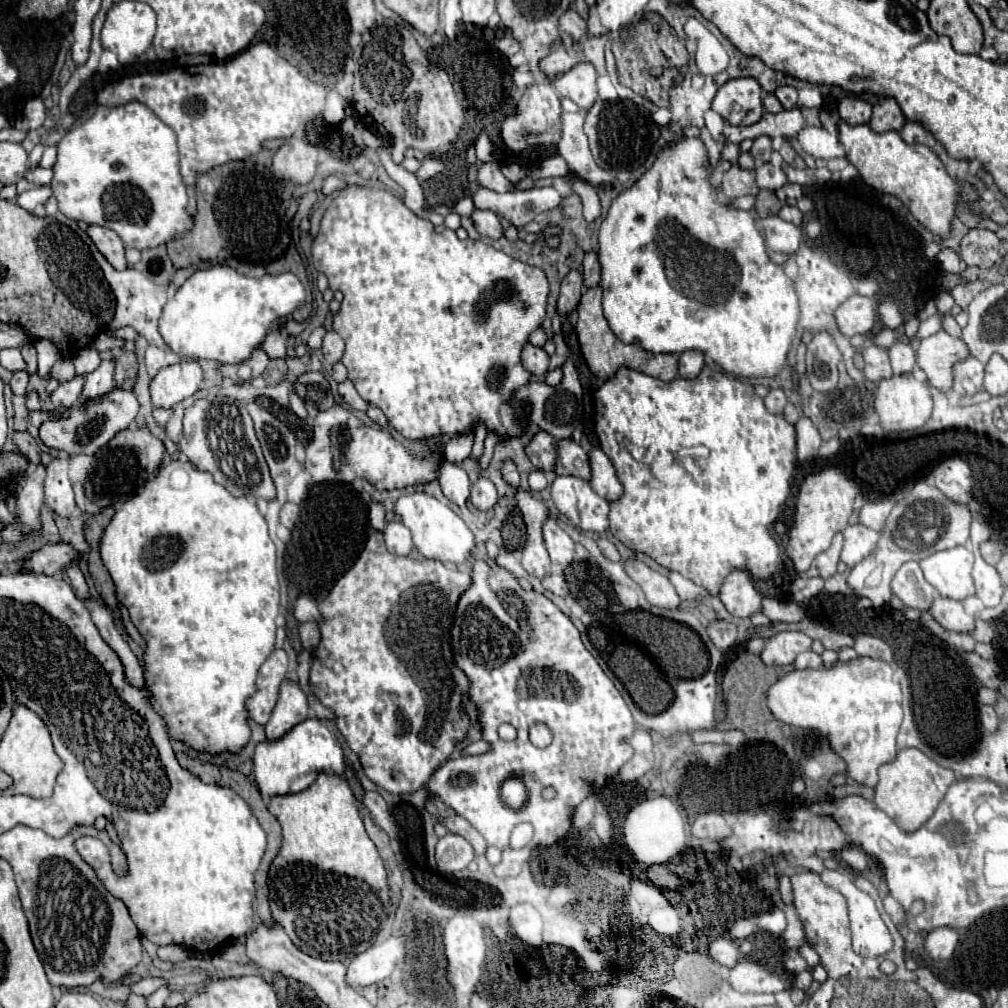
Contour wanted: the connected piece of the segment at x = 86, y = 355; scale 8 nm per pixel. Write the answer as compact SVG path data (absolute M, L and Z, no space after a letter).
M85 347L85 349L81 349L81 351L75 355L73 363L75 363L77 375L87 375L87 373L91 373L91 371L95 371L95 369L99 367L101 355L99 355L93 347Z

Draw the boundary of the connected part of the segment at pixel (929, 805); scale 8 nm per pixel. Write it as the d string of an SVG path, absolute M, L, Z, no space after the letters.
M901 749L893 763L879 769L879 783L875 787L875 805L887 813L905 833L917 831L937 809L951 783L957 781L953 771L933 763L925 753L917 749Z

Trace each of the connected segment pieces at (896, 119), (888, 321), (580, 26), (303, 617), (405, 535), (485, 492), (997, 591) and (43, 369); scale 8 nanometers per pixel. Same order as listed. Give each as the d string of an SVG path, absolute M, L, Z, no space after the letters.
M885 97L873 107L873 117L869 121L869 127L875 133L885 133L885 131L901 131L905 125L905 117L897 105L895 99Z
M879 301L879 315L881 315L881 321L885 327L901 327L905 321L903 321L903 315L899 313L897 307L893 307L891 301Z
M569 9L563 17L561 17L561 31L563 33L567 33L575 43L577 41L581 41L585 35L587 35L587 23L573 11L573 9Z
M299 595L295 605L293 605L293 615L297 621L319 621L319 611L317 605L309 595Z
M391 521L387 523L385 531L385 543L387 549L395 555L409 555L409 551L413 549L413 541L411 541L411 531L401 523L401 521Z
M477 479L477 483L471 487L471 503L479 511L489 511L497 505L497 489L489 479Z
M977 553L973 577L975 577L975 583L977 583L977 597L987 607L999 605L999 601L1003 597L1003 581L1001 581L997 569L991 567L989 563L985 563L985 559L979 553Z
M37 339L33 341L33 347L37 349L37 355L39 355L39 377L41 379L47 379L53 363L59 359L59 351L57 347L47 341L47 339Z

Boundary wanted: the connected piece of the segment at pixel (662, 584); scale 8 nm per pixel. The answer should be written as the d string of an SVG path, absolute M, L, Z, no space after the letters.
M629 559L625 563L625 571L643 589L643 593L651 605L671 609L671 611L675 611L681 605L681 599L679 599L675 587L671 585L671 581L665 575L647 567L643 561Z

